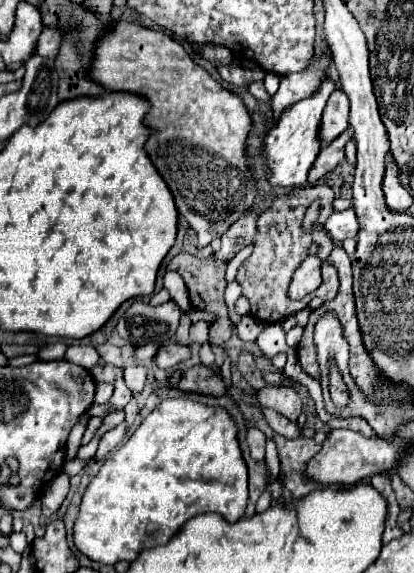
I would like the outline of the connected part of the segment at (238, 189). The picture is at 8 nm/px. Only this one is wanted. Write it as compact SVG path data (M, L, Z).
M113 21L113 25L115 31L109 33L109 37L101 41L101 45L97 45L93 79L107 91L137 93L151 103L151 109L145 115L145 125L151 129L145 151L167 183L177 211L197 231L199 243L205 247L213 239L221 237L233 225L233 221L237 221L253 205L253 199L257 195L255 181L251 177L251 171L247 169L243 145L251 129L247 109L235 93L225 91L201 65L193 63L183 45L171 39L167 33L147 29L139 23L129 21Z

